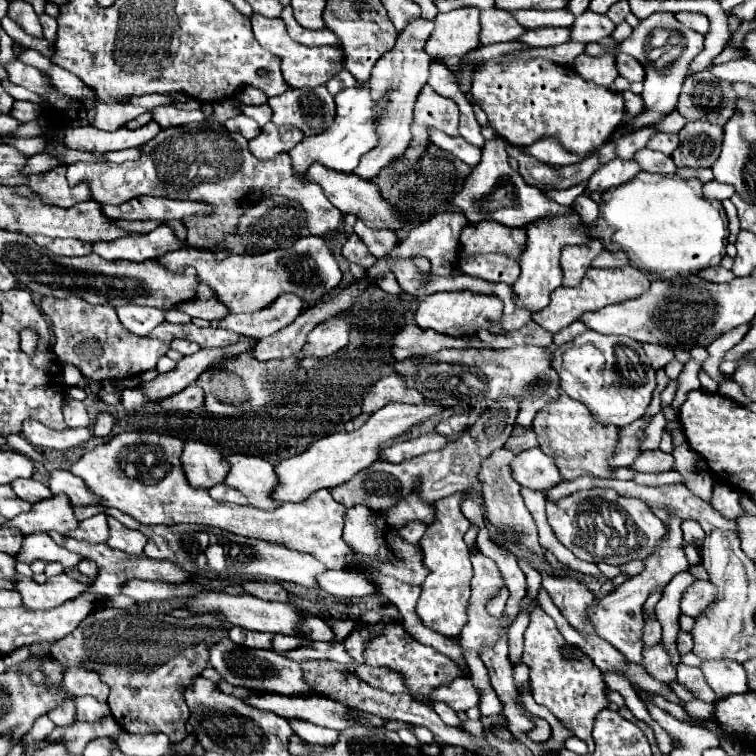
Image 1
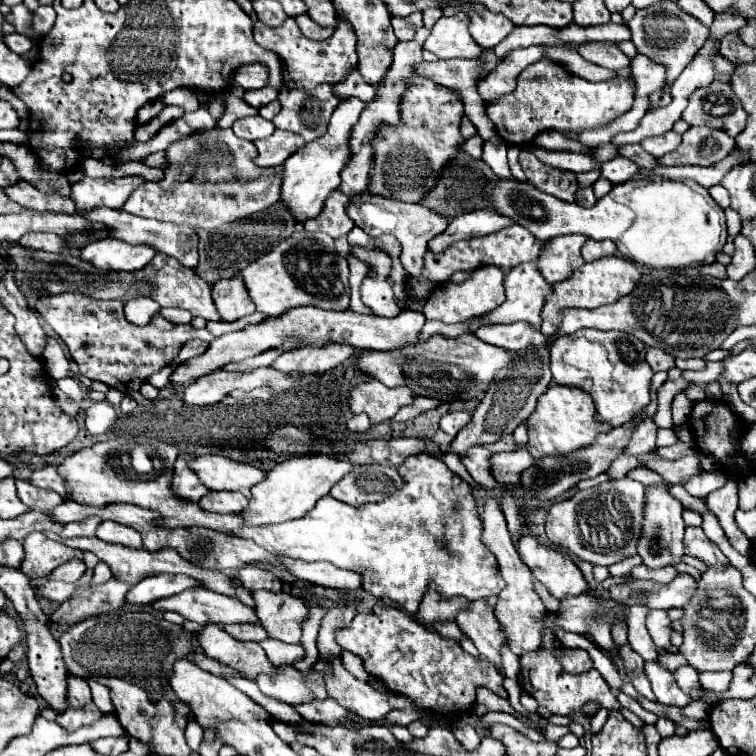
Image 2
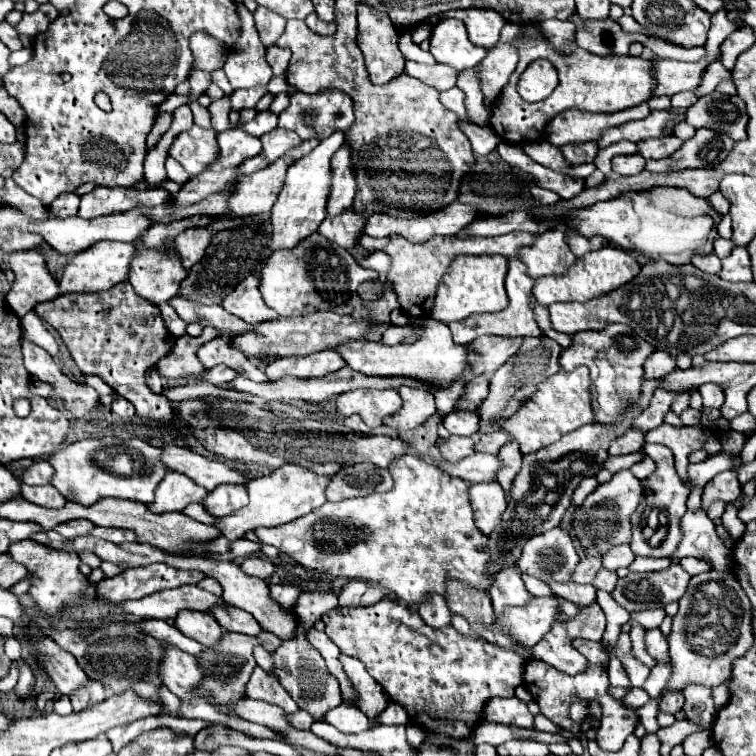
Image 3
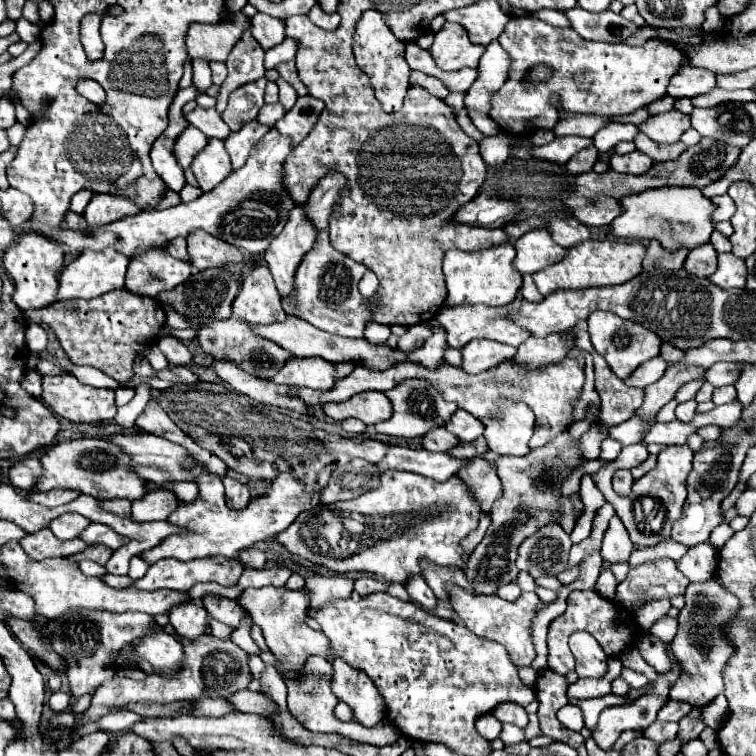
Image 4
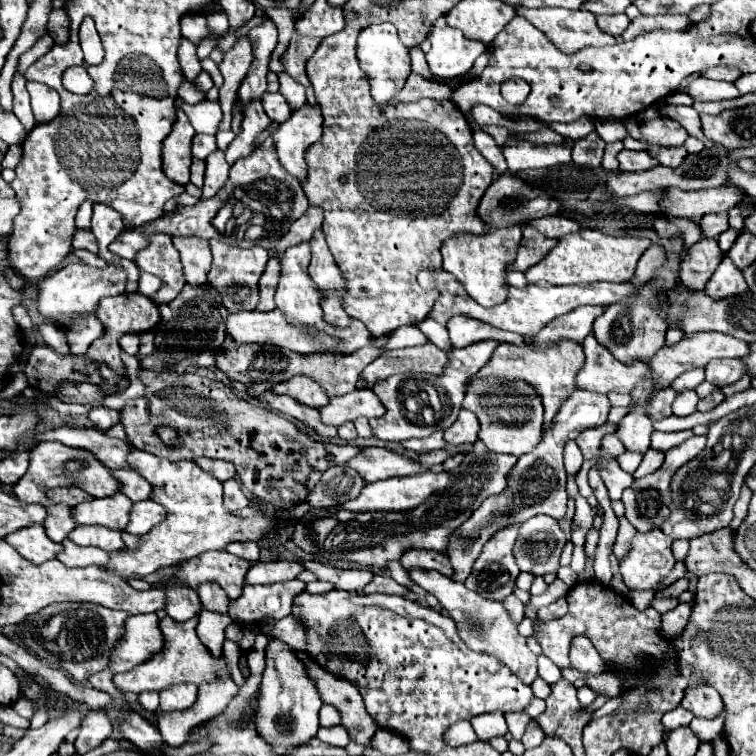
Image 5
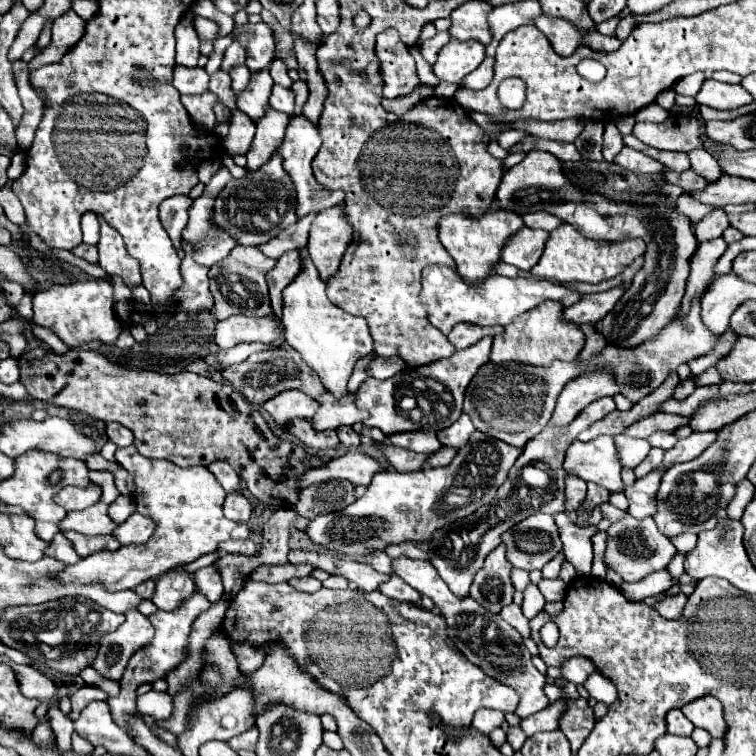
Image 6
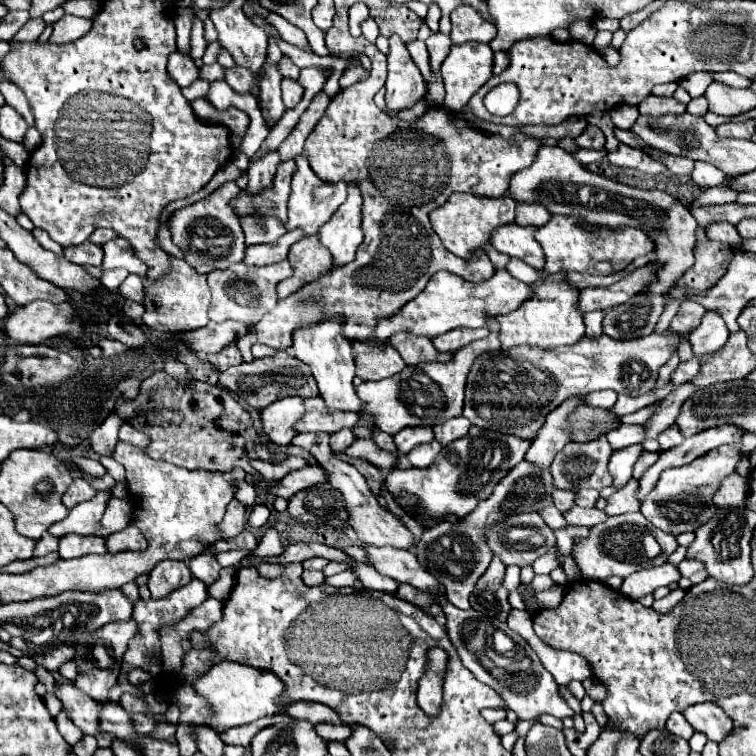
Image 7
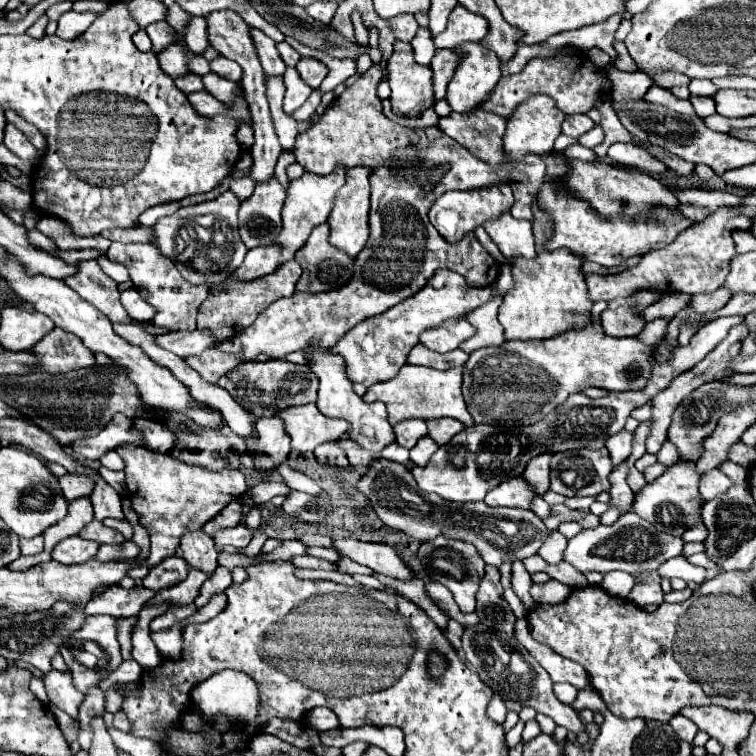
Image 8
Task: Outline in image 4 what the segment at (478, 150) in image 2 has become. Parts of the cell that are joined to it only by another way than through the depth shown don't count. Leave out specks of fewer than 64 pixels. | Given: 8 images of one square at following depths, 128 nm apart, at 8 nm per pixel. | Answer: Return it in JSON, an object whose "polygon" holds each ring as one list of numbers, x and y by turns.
{"polygon":[[462,110,462,112,458,112,456,114,456,122,458,122,458,126,470,136,470,138,474,138,476,142,480,142,480,140,484,140,486,136,470,122,470,118,468,118,468,114,466,114,466,110]]}

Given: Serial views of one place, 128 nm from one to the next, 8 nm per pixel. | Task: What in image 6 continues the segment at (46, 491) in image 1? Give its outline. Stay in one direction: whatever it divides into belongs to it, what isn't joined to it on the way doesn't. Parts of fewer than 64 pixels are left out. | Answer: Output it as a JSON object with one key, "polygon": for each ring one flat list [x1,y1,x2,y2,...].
{"polygon":[[96,484,88,488,76,488,76,486,64,486,54,500,64,506,66,510,84,510,100,500,100,488]]}

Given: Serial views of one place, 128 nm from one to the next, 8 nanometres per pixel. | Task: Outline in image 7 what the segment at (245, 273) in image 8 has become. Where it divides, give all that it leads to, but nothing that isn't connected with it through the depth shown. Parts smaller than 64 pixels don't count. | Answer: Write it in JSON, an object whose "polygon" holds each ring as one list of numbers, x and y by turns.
{"polygon":[[290,230,286,232,284,236,280,236,276,242,270,242,270,244,258,244,258,246,248,246,246,248,246,256,244,260,248,264,254,264,254,266,264,266,264,264,274,264,274,262,282,262,288,254,288,248,302,240,306,234,302,230]]}

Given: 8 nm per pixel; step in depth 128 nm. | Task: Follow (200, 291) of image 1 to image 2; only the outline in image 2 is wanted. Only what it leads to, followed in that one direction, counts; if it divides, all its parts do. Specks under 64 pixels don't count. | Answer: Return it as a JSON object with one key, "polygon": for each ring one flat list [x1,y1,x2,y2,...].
{"polygon":[[228,278,212,284,212,300,222,320,232,322,246,314,254,312,252,302,248,302,248,294,244,294,244,284,240,278]]}

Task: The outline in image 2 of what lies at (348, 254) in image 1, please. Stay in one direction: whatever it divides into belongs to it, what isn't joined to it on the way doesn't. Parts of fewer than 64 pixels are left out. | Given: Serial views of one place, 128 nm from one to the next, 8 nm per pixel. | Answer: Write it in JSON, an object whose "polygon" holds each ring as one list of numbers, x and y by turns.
{"polygon":[[354,246,352,248,352,256,366,262,368,266,372,266,372,270,378,272,378,276,388,276,390,274,390,268,392,268,392,260,388,254,384,252,378,252,378,250,368,250,368,248,362,248,362,246]]}

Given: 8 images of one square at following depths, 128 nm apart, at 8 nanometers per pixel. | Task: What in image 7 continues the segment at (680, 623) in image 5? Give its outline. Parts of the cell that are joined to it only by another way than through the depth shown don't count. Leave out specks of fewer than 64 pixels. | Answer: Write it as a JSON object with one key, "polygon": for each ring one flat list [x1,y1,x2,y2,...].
{"polygon":[[676,588,676,590,672,590,666,598,654,600,652,608,654,608,656,612,660,612,660,614,666,614,666,612,670,612,682,598,684,598,684,590,682,590,682,588]]}

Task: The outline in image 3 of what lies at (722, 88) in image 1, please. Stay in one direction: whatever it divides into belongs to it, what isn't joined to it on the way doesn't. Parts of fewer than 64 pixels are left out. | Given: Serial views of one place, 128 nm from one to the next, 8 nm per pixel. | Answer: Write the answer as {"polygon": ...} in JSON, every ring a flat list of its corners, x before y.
{"polygon":[[712,92,700,96,696,104,686,110,686,122,694,128,710,128,728,134,734,142,746,138,748,114,738,96]]}

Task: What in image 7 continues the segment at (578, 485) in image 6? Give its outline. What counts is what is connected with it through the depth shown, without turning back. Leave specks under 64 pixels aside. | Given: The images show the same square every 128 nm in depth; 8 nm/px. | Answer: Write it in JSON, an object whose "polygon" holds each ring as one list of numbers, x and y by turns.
{"polygon":[[556,490,552,494,552,500,554,500,554,506,560,510,560,512,568,512,570,508,576,506,576,492,568,492,568,490]]}

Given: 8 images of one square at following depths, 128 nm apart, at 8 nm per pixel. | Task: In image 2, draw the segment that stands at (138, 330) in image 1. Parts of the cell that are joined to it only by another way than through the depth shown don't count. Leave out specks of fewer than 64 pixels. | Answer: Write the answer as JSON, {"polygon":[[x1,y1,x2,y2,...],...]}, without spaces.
{"polygon":[[138,298,138,300,132,300,132,302,126,302,124,304,124,316,130,324,134,326,146,326,154,314,158,314,160,310,160,304,150,300,150,298]]}

